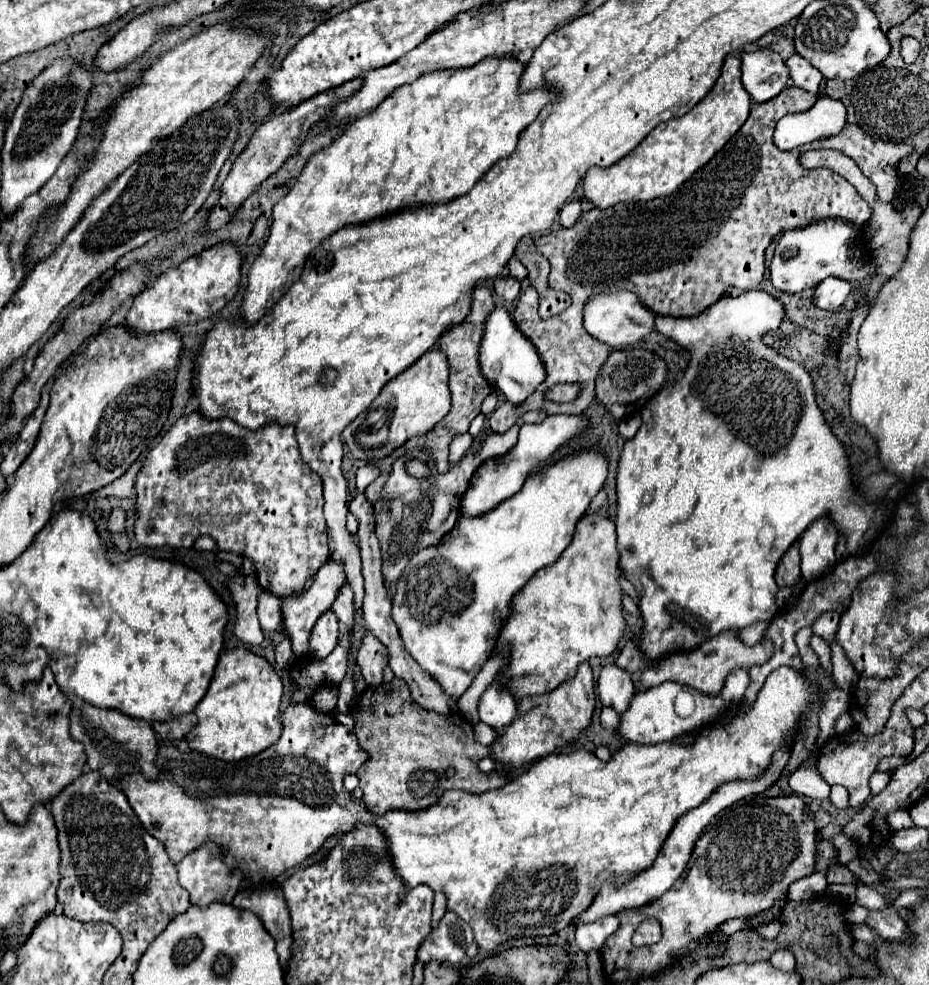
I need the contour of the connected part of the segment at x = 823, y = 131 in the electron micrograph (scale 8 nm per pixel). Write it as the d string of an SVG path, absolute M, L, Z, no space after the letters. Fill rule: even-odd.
M819 97L817 103L803 113L789 113L779 119L775 129L775 145L793 149L819 139L841 133L847 125L847 111L839 99Z

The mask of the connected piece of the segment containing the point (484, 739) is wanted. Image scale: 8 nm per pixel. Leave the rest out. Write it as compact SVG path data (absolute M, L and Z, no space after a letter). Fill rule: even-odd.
M483 722L475 725L473 731L475 740L483 745L491 745L497 737L495 730Z

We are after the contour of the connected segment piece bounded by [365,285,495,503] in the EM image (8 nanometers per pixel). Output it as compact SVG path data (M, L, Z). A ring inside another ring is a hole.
M477 285L471 293L471 309L469 309L469 315L455 327L451 327L449 331L445 331L439 341L437 341L437 347L447 355L447 361L449 361L449 387L451 387L451 397L453 397L453 405L451 405L451 411L445 415L445 419L441 419L431 431L423 433L423 435L417 435L413 439L409 439L405 445L401 445L399 449L395 449L395 453L391 457L385 457L385 459L379 459L375 465L381 469L381 475L365 489L365 495L369 499L369 503L375 503L381 495L381 489L389 477L389 471L391 471L391 463L405 453L405 449L415 449L415 447L425 447L435 463L437 463L437 469L441 473L449 471L449 443L453 441L453 437L461 435L461 433L467 433L469 431L469 423L477 417L477 413L481 411L481 403L483 399L493 391L489 387L489 383L485 383L485 377L481 375L479 371L479 359L477 359L477 351L479 351L479 341L481 341L481 333L485 329L485 319L489 315L489 309L493 309L493 297L491 297L491 291L485 287L485 285Z

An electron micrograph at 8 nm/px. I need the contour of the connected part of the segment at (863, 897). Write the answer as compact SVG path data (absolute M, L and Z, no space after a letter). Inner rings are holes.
M857 885L857 903L871 909L871 911L883 911L883 909L887 909L891 905L883 895L879 895L869 885Z

